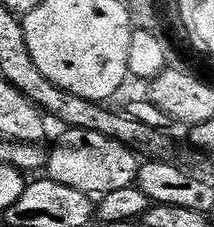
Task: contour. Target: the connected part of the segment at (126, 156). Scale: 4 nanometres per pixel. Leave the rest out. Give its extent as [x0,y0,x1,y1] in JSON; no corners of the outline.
[47,127,139,194]

